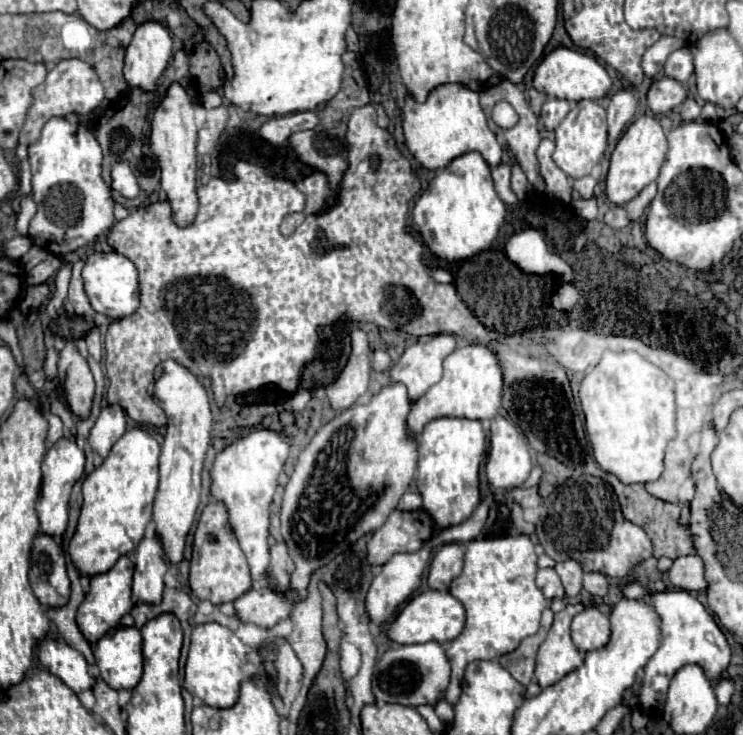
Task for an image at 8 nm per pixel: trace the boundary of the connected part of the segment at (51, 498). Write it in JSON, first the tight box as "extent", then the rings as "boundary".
{"extent":[37,438,85,536],"boundary":[[[61,438],[45,454],[45,460],[43,460],[43,488],[41,488],[41,498],[37,502],[37,516],[39,516],[39,522],[41,522],[41,532],[43,534],[61,536],[67,530],[69,496],[71,496],[73,484],[83,476],[83,470],[85,470],[85,454],[71,438]]]}

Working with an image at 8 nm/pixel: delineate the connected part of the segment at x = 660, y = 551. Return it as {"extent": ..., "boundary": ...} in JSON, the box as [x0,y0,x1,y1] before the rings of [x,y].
{"extent":[597,470,695,560],"boundary":[[[597,470],[597,476],[605,478],[615,488],[615,494],[619,496],[619,502],[621,502],[621,510],[623,510],[625,520],[641,526],[647,532],[647,536],[653,542],[653,556],[655,558],[667,556],[667,558],[675,560],[679,556],[687,556],[687,554],[693,554],[695,552],[693,542],[691,542],[691,536],[689,536],[689,530],[677,526],[677,520],[679,520],[679,506],[677,504],[669,504],[669,502],[663,502],[659,498],[653,498],[645,490],[643,484],[631,484],[631,486],[627,486],[619,478],[615,478],[615,476],[607,474],[607,472],[601,472],[601,470]]]}

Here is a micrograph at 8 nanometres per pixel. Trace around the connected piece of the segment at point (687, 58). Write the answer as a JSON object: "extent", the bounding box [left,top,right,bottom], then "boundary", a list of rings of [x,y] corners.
{"extent":[663,48,693,82],"boundary":[[[681,48],[669,54],[663,74],[669,78],[675,78],[679,82],[687,82],[689,76],[693,74],[693,54],[689,48]]]}

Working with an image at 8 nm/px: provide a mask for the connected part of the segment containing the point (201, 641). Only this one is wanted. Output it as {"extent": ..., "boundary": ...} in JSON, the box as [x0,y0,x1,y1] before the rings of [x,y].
{"extent":[183,624,261,708],"boundary":[[[201,624],[191,634],[191,648],[185,666],[183,686],[199,696],[207,706],[231,708],[239,698],[239,686],[247,678],[255,678],[261,670],[261,656],[251,646],[243,644],[233,630],[221,624]]]}

